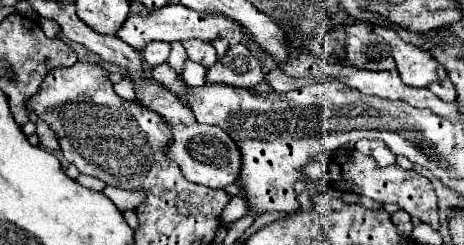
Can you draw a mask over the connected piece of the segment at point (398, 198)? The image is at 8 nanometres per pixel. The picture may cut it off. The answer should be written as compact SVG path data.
M355 149L343 151L341 155L335 155L327 161L327 177L329 185L341 193L355 193L371 197L379 203L397 203L401 205L409 215L419 217L423 223L429 223L433 229L441 227L439 219L439 207L437 207L437 195L433 191L433 185L427 177L415 173L415 171L403 171L399 165L379 167L373 157L357 153Z

